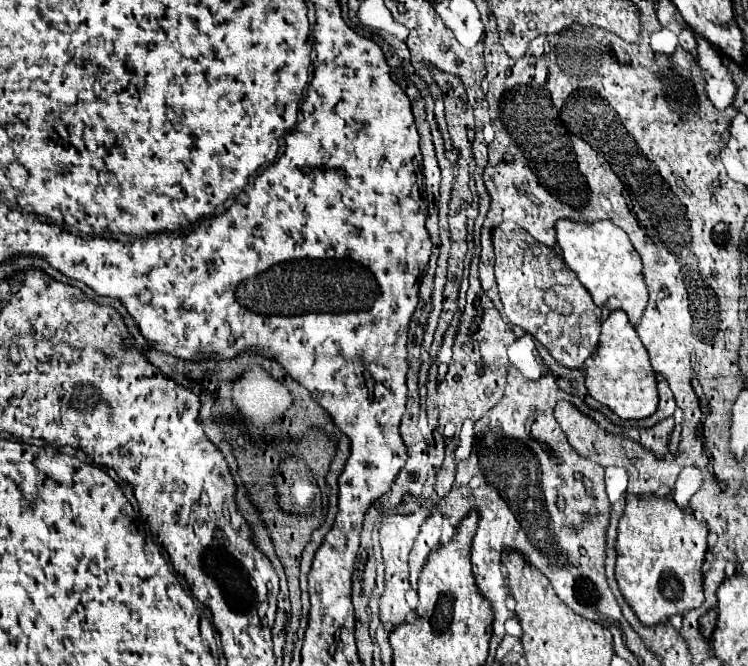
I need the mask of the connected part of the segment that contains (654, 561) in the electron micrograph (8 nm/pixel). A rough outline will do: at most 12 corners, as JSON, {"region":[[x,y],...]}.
{"region":[[627,495],[619,591],[643,625],[703,603],[707,527]]}

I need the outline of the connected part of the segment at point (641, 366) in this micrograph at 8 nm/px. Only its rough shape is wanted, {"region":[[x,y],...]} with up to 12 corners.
{"region":[[623,311],[603,321],[585,387],[621,419],[657,409],[649,355]]}

